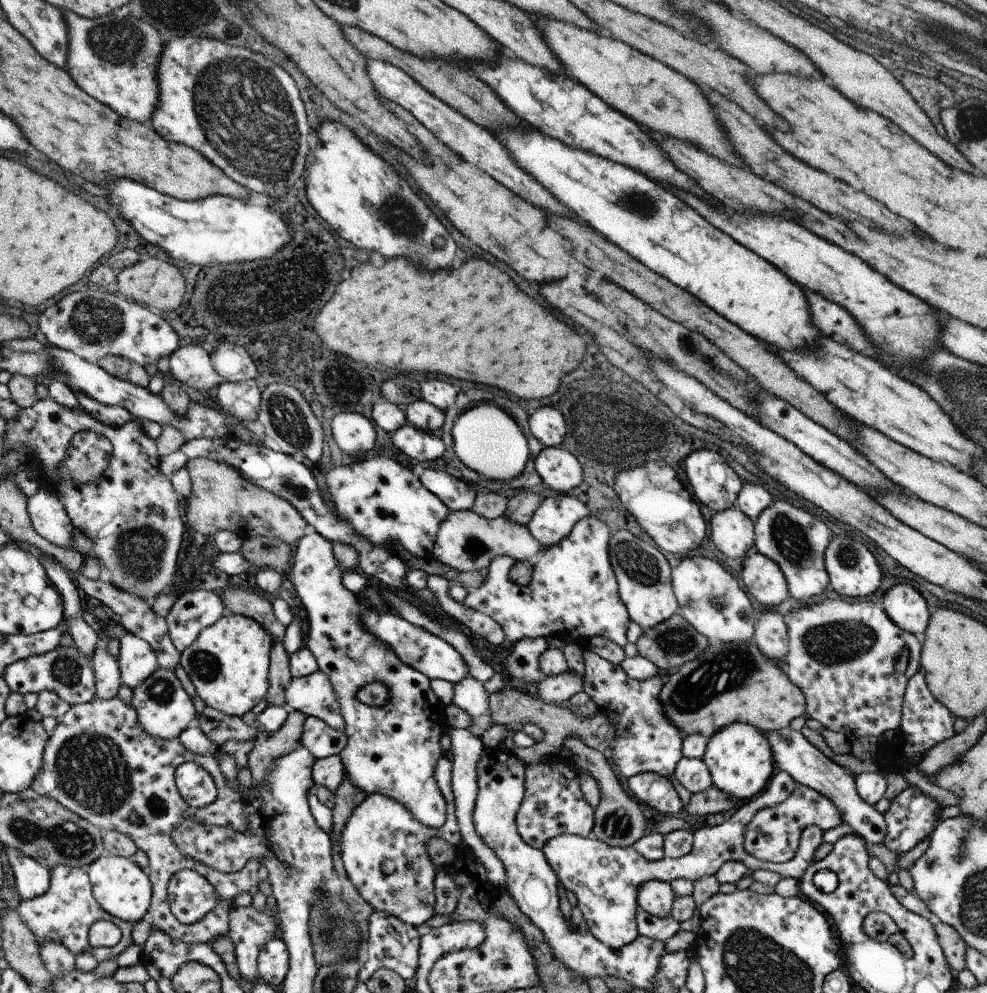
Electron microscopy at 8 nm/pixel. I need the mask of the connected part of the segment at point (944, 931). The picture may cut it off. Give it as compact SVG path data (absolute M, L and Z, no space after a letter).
M934 920L932 923L948 966L954 974L964 970L966 968L966 948L969 947L969 944L964 942L962 936L954 928L944 924L944 922Z

